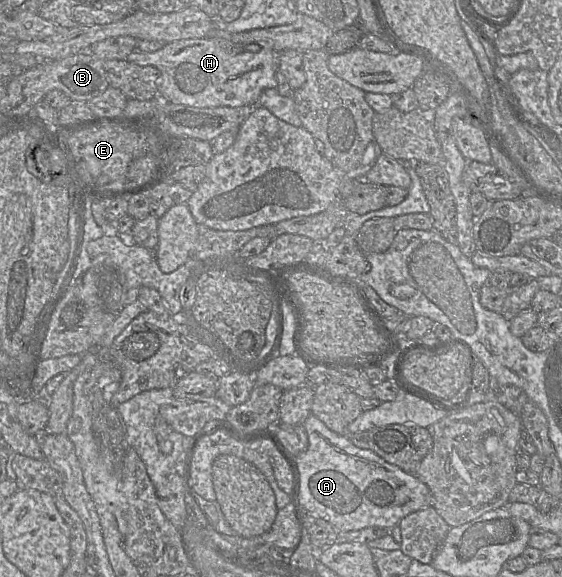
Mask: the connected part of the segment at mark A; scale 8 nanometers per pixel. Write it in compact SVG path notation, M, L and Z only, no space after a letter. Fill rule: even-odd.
M312 413L304 421L303 427L308 436L308 448L294 459L300 476L299 503L311 515L329 522L339 531L357 531L367 527L391 529L408 514L431 507L430 490L416 475L387 463L370 450L354 446L346 436L330 430Z

